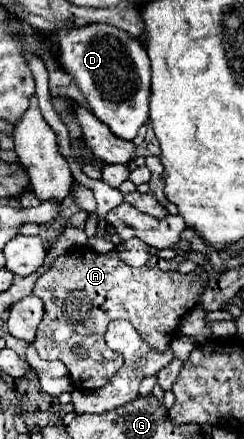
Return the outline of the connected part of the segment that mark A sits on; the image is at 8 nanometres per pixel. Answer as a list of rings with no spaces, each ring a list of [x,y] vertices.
[[[81,248],[61,256],[39,276],[33,290],[45,304],[45,316],[33,346],[43,360],[61,360],[69,368],[77,390],[97,390],[123,366],[123,356],[105,344],[107,324],[123,318],[139,330],[139,336],[153,350],[169,350],[181,318],[199,302],[199,294],[207,284],[207,272],[197,270],[181,274],[149,266],[131,268],[119,258],[117,250],[99,254],[91,248]]]

